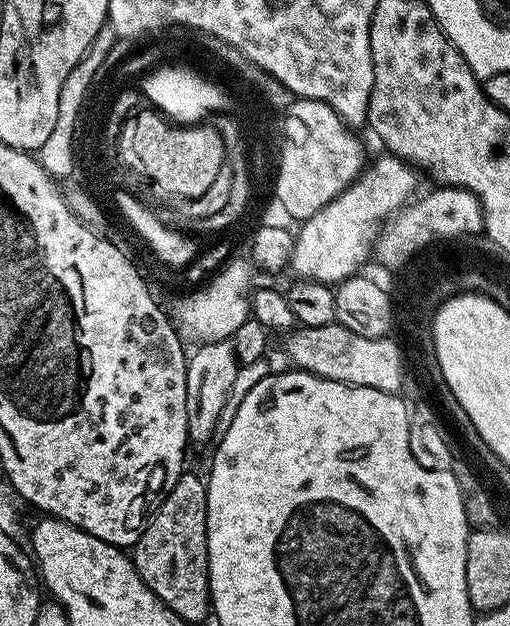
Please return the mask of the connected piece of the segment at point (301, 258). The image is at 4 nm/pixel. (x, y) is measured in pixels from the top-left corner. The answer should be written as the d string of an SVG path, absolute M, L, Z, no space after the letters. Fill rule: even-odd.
M383 154L369 163L356 181L338 198L334 198L318 214L299 225L291 258L291 271L297 272L301 281L316 281L335 286L342 280L357 275L374 252L374 237L385 222L392 219L401 208L413 199L417 169L407 160Z

